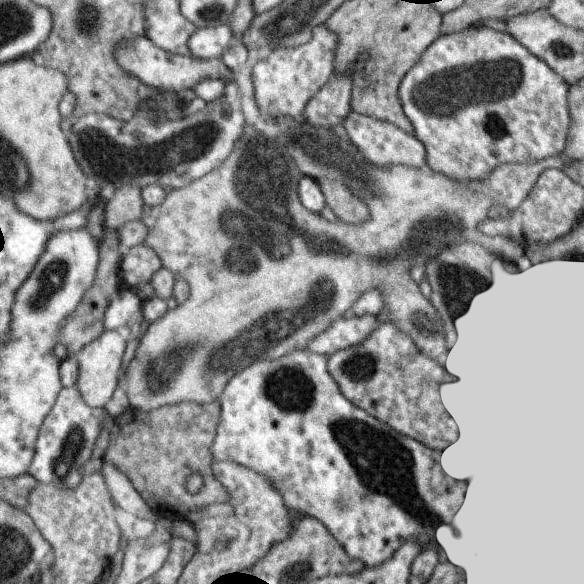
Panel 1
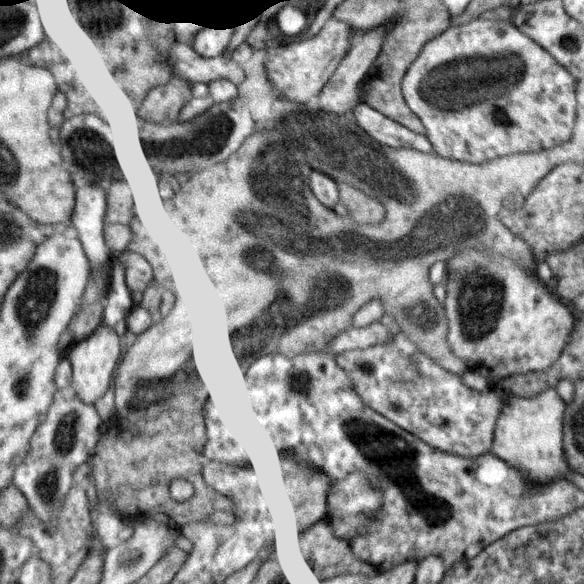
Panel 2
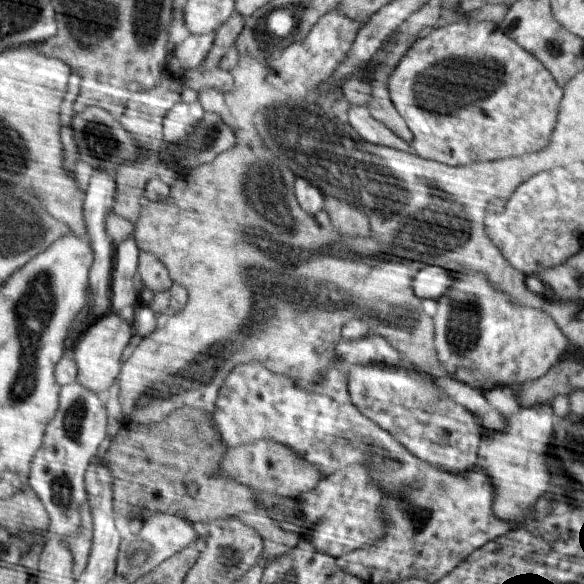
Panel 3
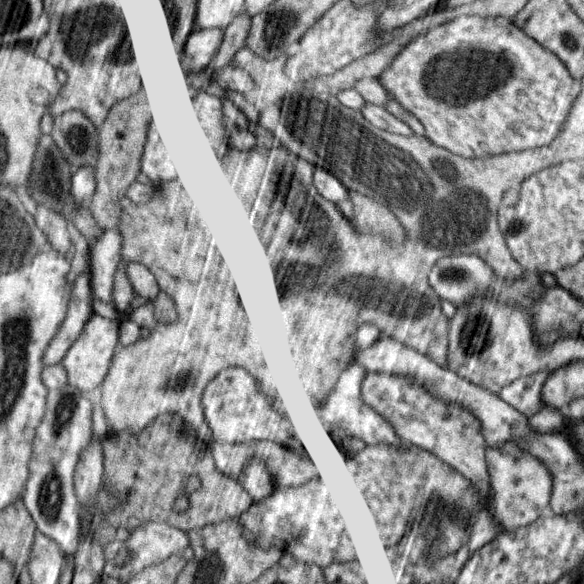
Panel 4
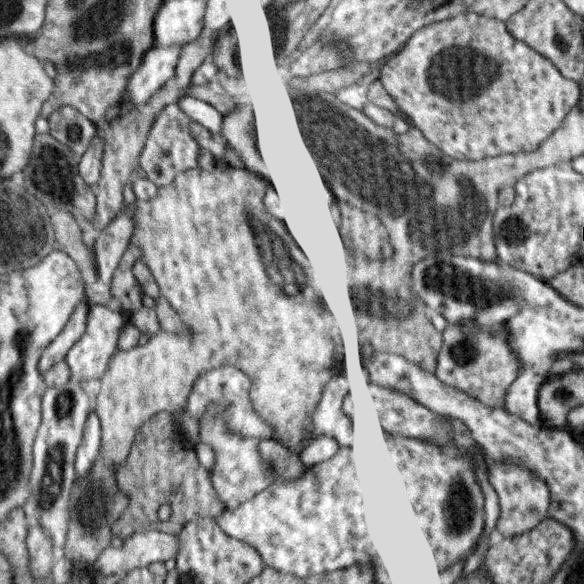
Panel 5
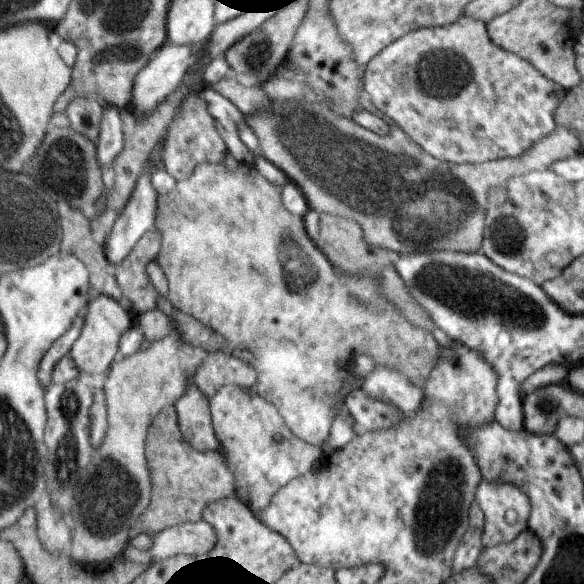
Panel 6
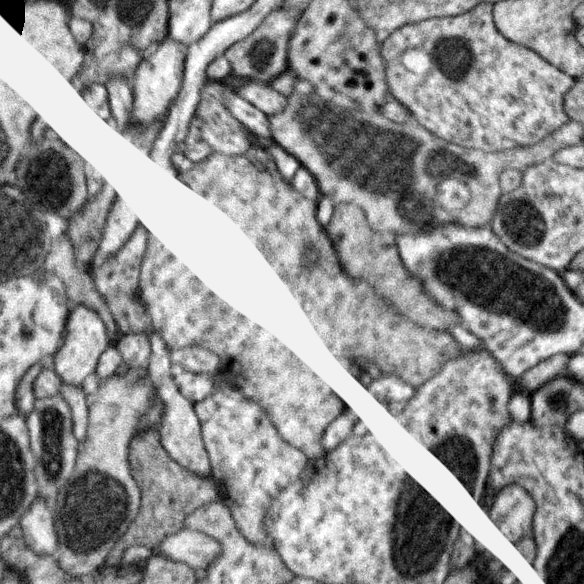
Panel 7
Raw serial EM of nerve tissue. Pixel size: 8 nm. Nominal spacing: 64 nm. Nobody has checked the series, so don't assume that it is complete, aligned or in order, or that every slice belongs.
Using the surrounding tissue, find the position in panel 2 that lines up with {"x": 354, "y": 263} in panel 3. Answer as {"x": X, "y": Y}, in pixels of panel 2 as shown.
{"x": 369, "y": 256}

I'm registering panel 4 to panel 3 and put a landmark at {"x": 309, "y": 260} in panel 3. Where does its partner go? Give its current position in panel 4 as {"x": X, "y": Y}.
{"x": 335, "y": 249}

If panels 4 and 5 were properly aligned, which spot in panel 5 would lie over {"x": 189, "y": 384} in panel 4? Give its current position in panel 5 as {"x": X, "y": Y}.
{"x": 187, "y": 384}

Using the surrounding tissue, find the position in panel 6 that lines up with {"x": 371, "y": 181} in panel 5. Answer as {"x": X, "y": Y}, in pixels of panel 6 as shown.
{"x": 355, "y": 186}

